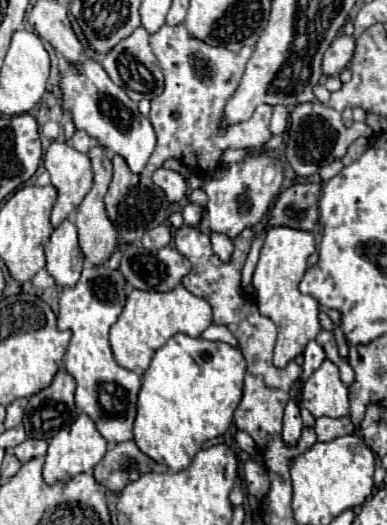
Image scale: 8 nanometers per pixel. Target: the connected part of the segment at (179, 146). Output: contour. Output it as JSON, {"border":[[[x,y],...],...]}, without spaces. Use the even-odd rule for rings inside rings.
{"border":[[[164,24],[156,34],[150,36],[150,46],[152,46],[152,52],[156,54],[158,62],[160,62],[160,68],[162,68],[162,74],[166,78],[166,86],[164,86],[164,92],[152,100],[152,110],[150,110],[150,122],[154,126],[154,132],[156,132],[156,138],[158,138],[158,144],[148,160],[148,170],[156,170],[164,164],[164,160],[168,158],[176,158],[180,160],[182,164],[186,164],[192,172],[198,172],[198,174],[212,174],[218,166],[220,166],[220,154],[222,150],[226,148],[248,148],[248,146],[262,146],[270,140],[270,116],[272,116],[272,106],[266,106],[262,104],[254,116],[246,122],[240,122],[240,124],[234,124],[230,128],[226,128],[226,132],[222,134],[220,132],[220,116],[222,116],[222,110],[224,110],[224,104],[226,100],[234,94],[242,74],[244,74],[244,68],[246,68],[246,62],[250,60],[252,56],[252,48],[242,48],[240,52],[230,52],[226,48],[214,48],[214,46],[208,46],[204,44],[202,40],[198,38],[192,38],[188,34],[188,30],[180,24],[180,26],[168,26]]]}

